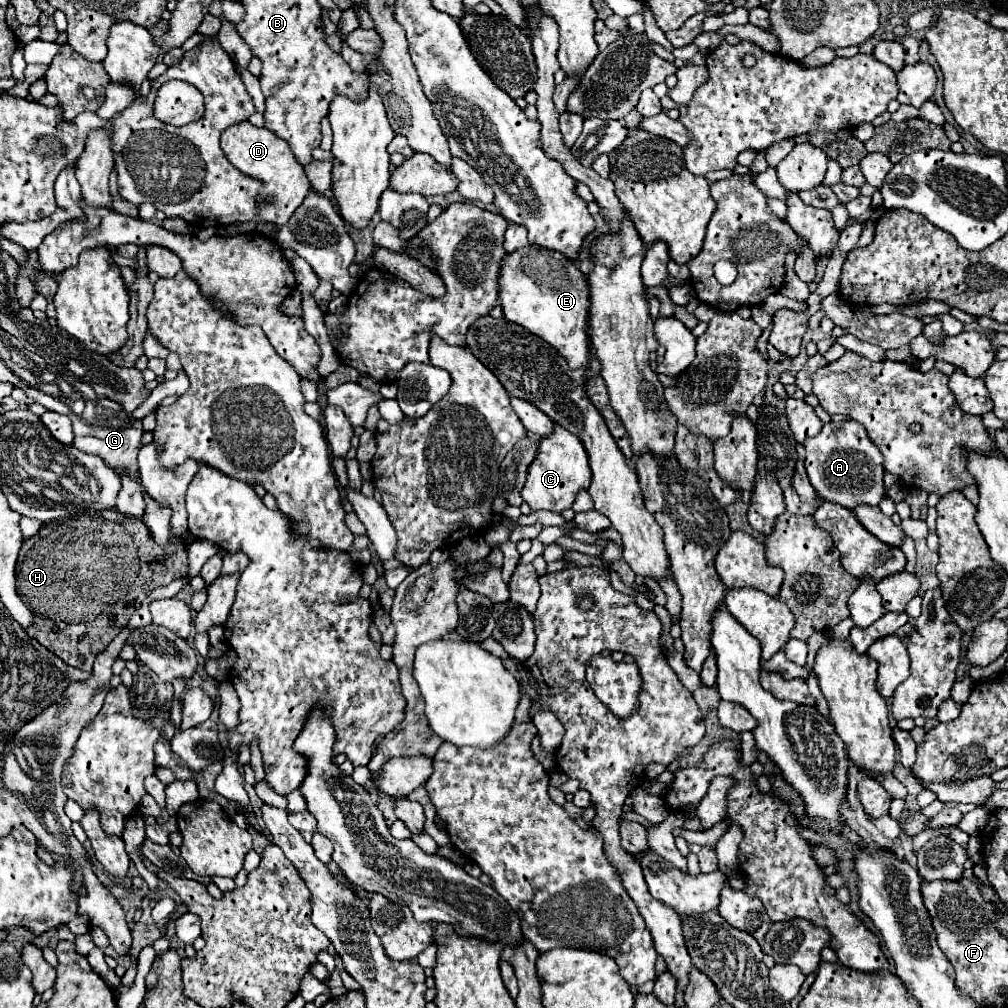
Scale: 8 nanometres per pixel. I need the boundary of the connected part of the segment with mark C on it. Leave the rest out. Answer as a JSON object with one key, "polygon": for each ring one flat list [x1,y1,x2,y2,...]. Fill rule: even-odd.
{"polygon":[[555,425,555,431,539,441,537,457,533,459,533,465,529,465,529,479,521,489,521,497,533,511,547,509,561,513,563,509,569,509,573,505,577,491,587,489,589,483,591,469,585,447,581,445,581,441,577,441,577,437,573,437,573,433,561,429,561,425]]}

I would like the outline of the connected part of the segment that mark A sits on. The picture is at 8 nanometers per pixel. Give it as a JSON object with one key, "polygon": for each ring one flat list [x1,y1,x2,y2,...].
{"polygon":[[857,421,825,423,821,433,811,437,803,445,805,445,805,469,809,481,825,501,851,509,861,503,877,505,885,495,883,455,877,447,873,447,867,429]]}

